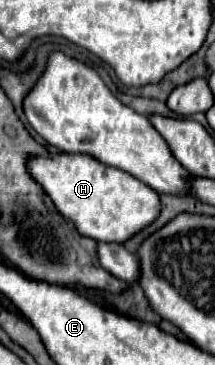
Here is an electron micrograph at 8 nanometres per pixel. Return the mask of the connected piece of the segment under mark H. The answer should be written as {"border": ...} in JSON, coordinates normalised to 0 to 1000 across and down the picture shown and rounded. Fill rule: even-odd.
{"border":[[[256,422],[237,433],[135,433],[144,482],[237,537],[265,575],[340,603],[367,641],[451,663],[581,668],[619,641],[656,636],[740,597],[749,548],[721,521],[693,521],[637,488],[572,466],[479,455],[395,422]]]}

